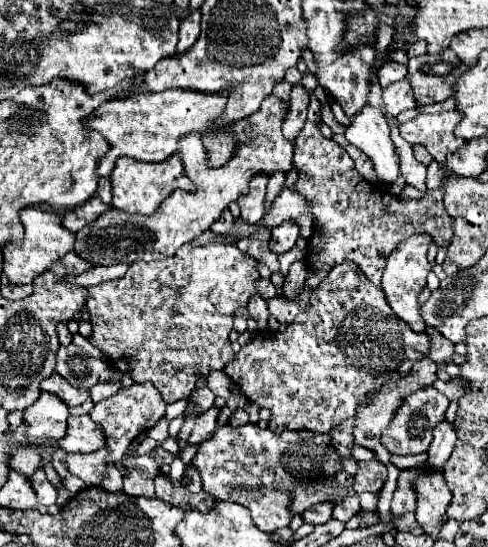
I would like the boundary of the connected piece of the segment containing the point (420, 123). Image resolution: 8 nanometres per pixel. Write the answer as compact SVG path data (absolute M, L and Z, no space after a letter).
M443 111L443 113L421 113L411 121L399 125L401 137L411 145L423 145L433 159L445 163L445 157L457 151L465 141L455 135L455 127L461 123L461 113Z

